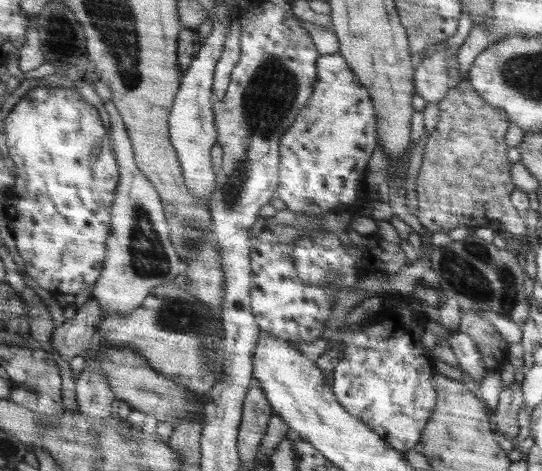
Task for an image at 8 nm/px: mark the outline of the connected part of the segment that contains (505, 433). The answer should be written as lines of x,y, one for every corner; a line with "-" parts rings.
504,387
503,394
501,394
498,405
495,407
493,418
496,420
497,432
507,442
517,437
519,433
517,422
519,402
521,402
519,392
513,388
507,390
507,387

